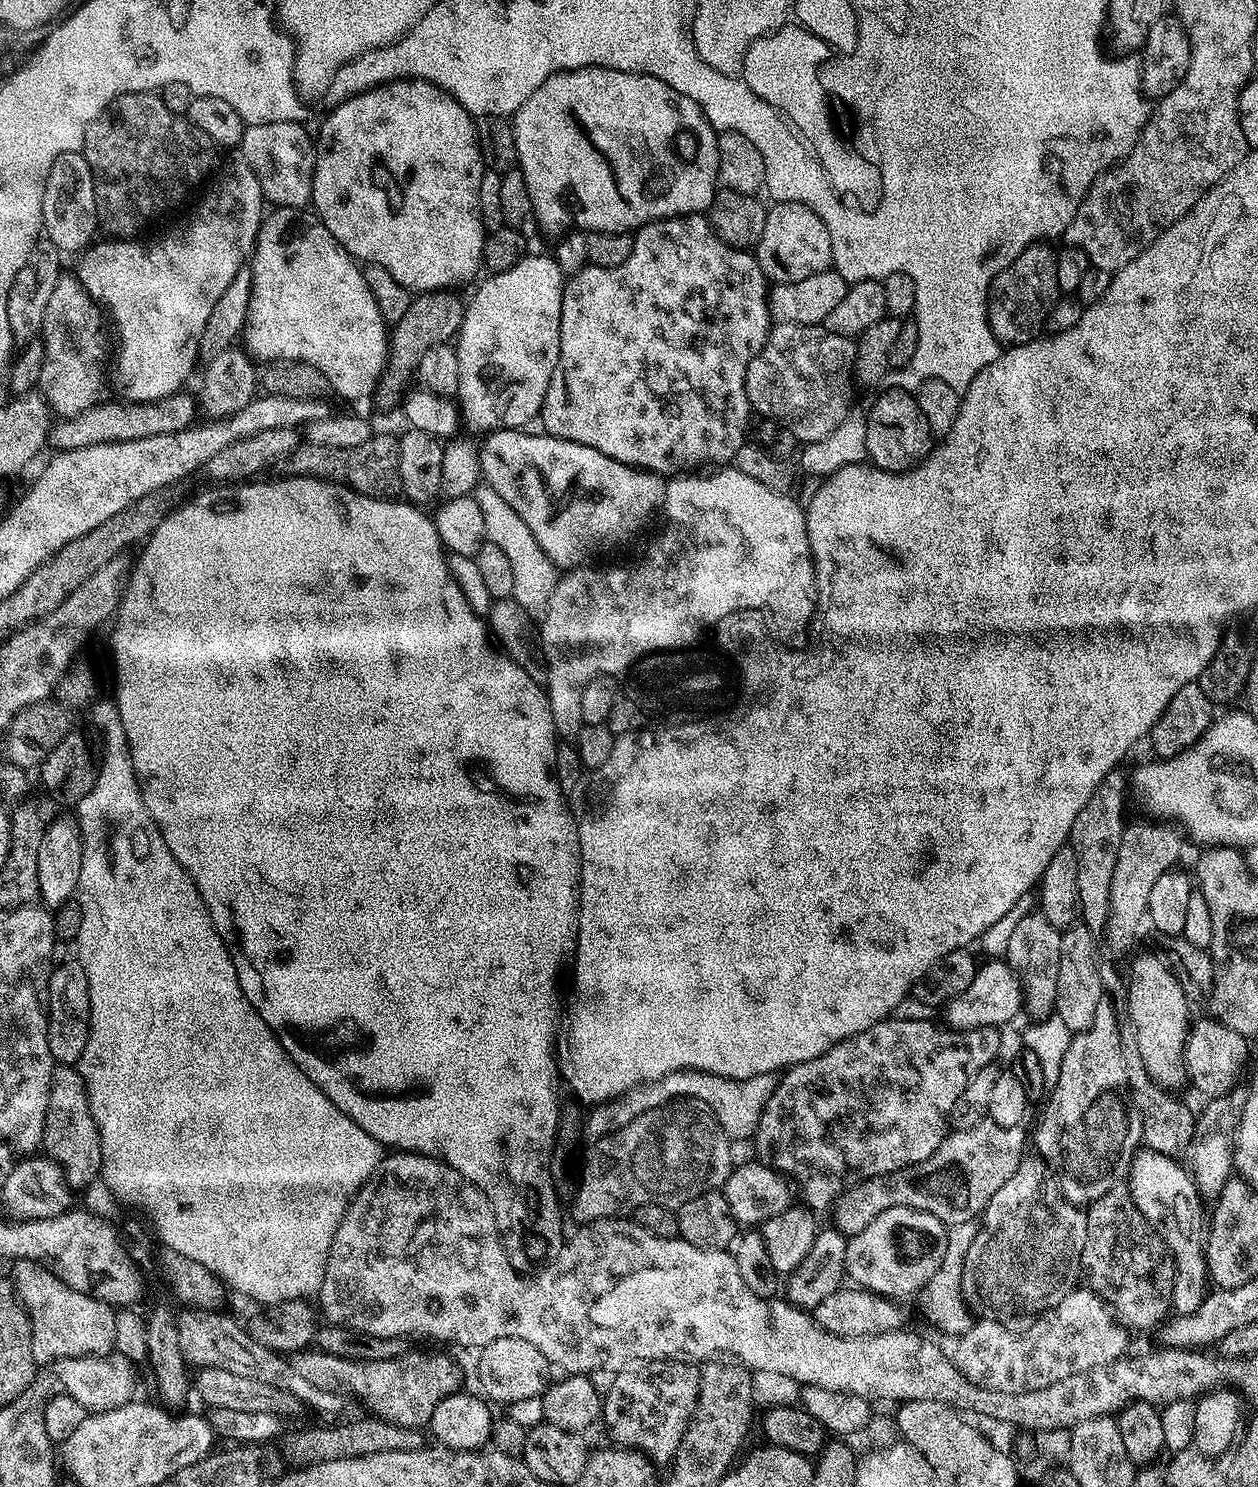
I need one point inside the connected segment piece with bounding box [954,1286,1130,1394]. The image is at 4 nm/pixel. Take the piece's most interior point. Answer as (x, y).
(1081, 1332)

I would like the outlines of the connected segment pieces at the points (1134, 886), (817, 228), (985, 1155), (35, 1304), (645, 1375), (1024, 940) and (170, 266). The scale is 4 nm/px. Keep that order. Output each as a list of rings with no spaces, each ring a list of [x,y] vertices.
[[[1162,822],[1148,823],[1152,824],[1129,823],[1120,841],[1114,882],[1110,886],[1108,921],[1104,924],[1102,933],[1103,939],[1108,939],[1109,946],[1116,952],[1126,951],[1135,942],[1136,931],[1139,930],[1140,923],[1145,923],[1146,920],[1150,889],[1162,874],[1177,867],[1176,859],[1180,856],[1181,833]]]
[[[794,202],[773,203],[766,214],[766,226],[762,226],[762,236],[754,249],[760,268],[769,281],[777,284],[802,282],[810,274],[826,272],[832,268],[830,234],[822,226],[822,218],[801,204]]]
[[[987,1118],[970,1130],[949,1131],[930,1158],[890,1174],[872,1176],[841,1192],[834,1204],[834,1227],[851,1238],[891,1208],[917,1208],[934,1214],[945,1226],[975,1221],[1026,1156],[1024,1131],[1021,1126],[998,1126]]]
[[[17,1260],[11,1265],[12,1273],[10,1273],[10,1279],[16,1286],[16,1296],[22,1303],[24,1308],[28,1311],[28,1317],[30,1318],[30,1326],[32,1327],[32,1349],[34,1350],[34,1358],[37,1365],[44,1365],[54,1362],[56,1359],[64,1358],[78,1358],[79,1356],[105,1356],[107,1353],[111,1353],[116,1347],[115,1334],[118,1331],[118,1325],[116,1325],[116,1316],[114,1313],[113,1305],[102,1302],[96,1296],[87,1296],[82,1294],[78,1290],[74,1290],[70,1286],[66,1286],[66,1282],[62,1282],[49,1268],[43,1268],[38,1262],[33,1260]]]
[[[676,1358],[653,1360],[639,1366],[624,1369],[611,1377],[612,1389],[602,1396],[602,1424],[608,1427],[617,1445],[635,1448],[647,1454],[653,1461],[671,1461],[678,1450],[679,1443],[686,1434],[691,1416],[696,1408],[698,1398],[700,1368],[692,1362],[681,1362]]]
[[[1033,910],[1014,929],[1011,935],[1006,961],[1013,969],[1023,992],[1023,1011],[1033,1017],[1033,1021],[1047,1020],[1056,1011],[1056,991],[1058,990],[1058,962],[1062,942],[1061,929],[1055,928],[1039,910]]]
[[[243,158],[237,159],[237,164],[232,164],[229,168],[224,168],[220,173],[215,173],[216,181],[208,188],[208,193],[204,196],[204,201],[196,208],[196,213],[192,216],[192,221],[185,228],[176,228],[173,232],[165,234],[161,240],[156,240],[153,244],[136,244],[135,239],[118,240],[115,238],[104,238],[101,244],[93,243],[91,246],[84,248],[80,260],[80,272],[78,279],[80,285],[92,296],[92,299],[99,302],[110,313],[110,320],[116,323],[116,328],[120,331],[120,384],[124,388],[164,388],[160,390],[176,390],[181,387],[184,380],[184,372],[188,371],[196,363],[200,350],[200,339],[202,330],[206,330],[206,318],[210,318],[210,310],[214,310],[214,302],[222,298],[222,290],[234,282],[238,270],[245,263],[246,248],[240,244],[255,245],[256,235],[260,229],[260,223],[264,221],[266,215],[266,201],[262,194],[262,186],[250,170],[248,163]]]

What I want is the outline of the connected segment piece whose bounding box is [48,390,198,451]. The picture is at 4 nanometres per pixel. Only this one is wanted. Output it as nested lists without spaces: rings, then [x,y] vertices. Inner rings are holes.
[[[176,390],[152,402],[97,402],[74,417],[57,421],[48,434],[48,442],[55,449],[70,450],[96,445],[98,443],[132,441],[154,435],[174,434],[193,423],[198,406],[195,397]]]

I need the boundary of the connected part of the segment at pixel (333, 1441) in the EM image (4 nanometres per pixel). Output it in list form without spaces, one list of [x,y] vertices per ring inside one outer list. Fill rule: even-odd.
[[[367,1417],[352,1424],[322,1426],[298,1430],[285,1436],[282,1450],[292,1466],[304,1467],[318,1462],[337,1461],[338,1458],[368,1456],[370,1453],[409,1452],[423,1447],[423,1433],[419,1429],[399,1427],[379,1417]]]

